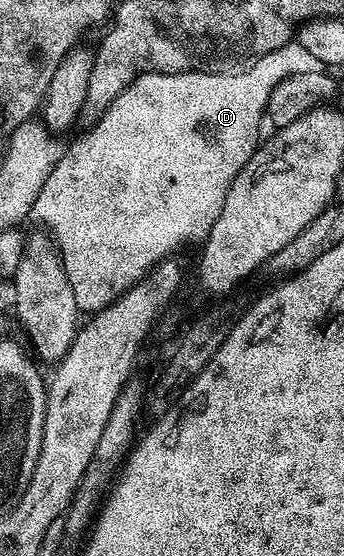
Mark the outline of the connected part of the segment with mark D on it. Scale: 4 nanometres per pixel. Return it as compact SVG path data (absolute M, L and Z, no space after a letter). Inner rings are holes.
M296 41L284 43L279 49L267 53L263 57L254 59L244 69L233 75L212 75L202 71L180 71L179 73L147 73L141 75L92 124L90 131L85 131L69 148L61 151L61 160L51 169L51 177L43 181L43 189L39 189L39 197L35 197L35 205L31 209L29 219L42 223L53 234L52 242L61 257L61 264L67 273L67 281L71 281L71 293L75 293L75 305L78 312L96 313L107 305L111 305L120 295L127 293L139 280L148 275L158 263L170 258L176 247L189 243L192 239L200 240L208 235L213 222L219 217L223 209L223 201L227 197L233 179L245 167L245 163L253 156L258 146L257 126L261 123L261 114L273 95L273 90L281 82L288 80L295 73L323 73L327 69L323 61L318 61L303 45Z

